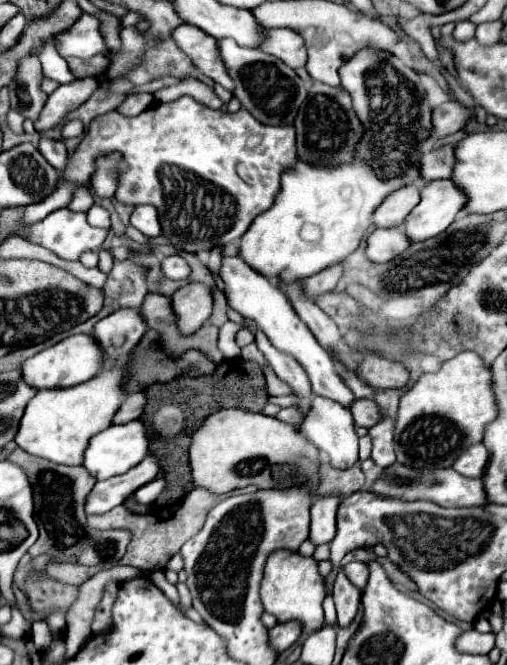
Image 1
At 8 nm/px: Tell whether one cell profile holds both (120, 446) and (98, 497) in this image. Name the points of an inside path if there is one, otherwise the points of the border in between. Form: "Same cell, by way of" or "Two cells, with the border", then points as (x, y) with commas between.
Two cells, with the border (97, 481), (123, 475), (132, 467), (138, 465), (148, 455)

